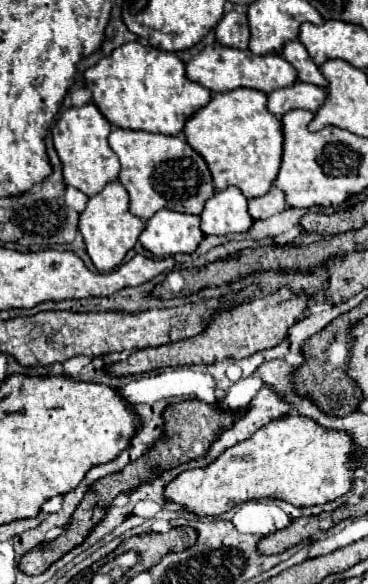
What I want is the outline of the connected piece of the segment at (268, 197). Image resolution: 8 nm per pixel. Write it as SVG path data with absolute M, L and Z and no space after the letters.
M270 188L270 192L266 192L264 196L258 196L258 198L252 198L248 200L248 212L254 220L260 220L260 218L270 218L282 210L286 210L288 204L284 200L284 192L280 192L278 188Z

